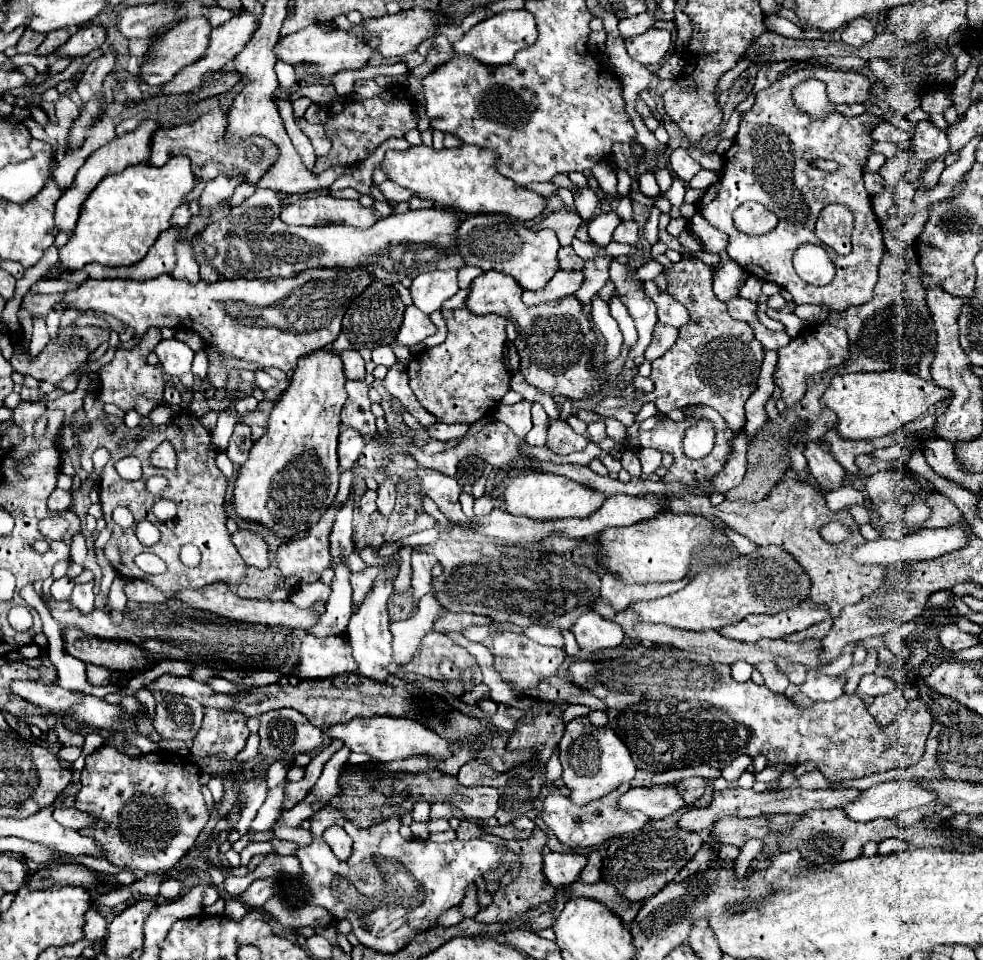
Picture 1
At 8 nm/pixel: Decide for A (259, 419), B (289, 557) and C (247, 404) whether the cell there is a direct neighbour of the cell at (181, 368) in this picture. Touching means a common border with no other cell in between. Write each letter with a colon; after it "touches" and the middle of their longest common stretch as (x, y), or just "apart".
A: apart
B: apart
C: apart

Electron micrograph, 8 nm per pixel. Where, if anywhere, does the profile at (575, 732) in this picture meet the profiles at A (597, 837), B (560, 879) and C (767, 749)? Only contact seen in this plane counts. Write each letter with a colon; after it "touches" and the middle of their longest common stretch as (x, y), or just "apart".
A: touches (595, 799)
B: apart
C: touches (626, 747)

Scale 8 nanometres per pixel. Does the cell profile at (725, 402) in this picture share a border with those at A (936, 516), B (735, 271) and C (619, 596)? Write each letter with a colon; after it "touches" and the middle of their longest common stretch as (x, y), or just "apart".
A: apart
B: touches (714, 292)
C: apart

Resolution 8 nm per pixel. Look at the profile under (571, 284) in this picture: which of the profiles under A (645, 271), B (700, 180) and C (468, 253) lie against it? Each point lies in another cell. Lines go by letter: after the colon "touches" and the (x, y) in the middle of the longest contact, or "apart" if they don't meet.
A: apart
B: apart
C: touches (544, 286)

